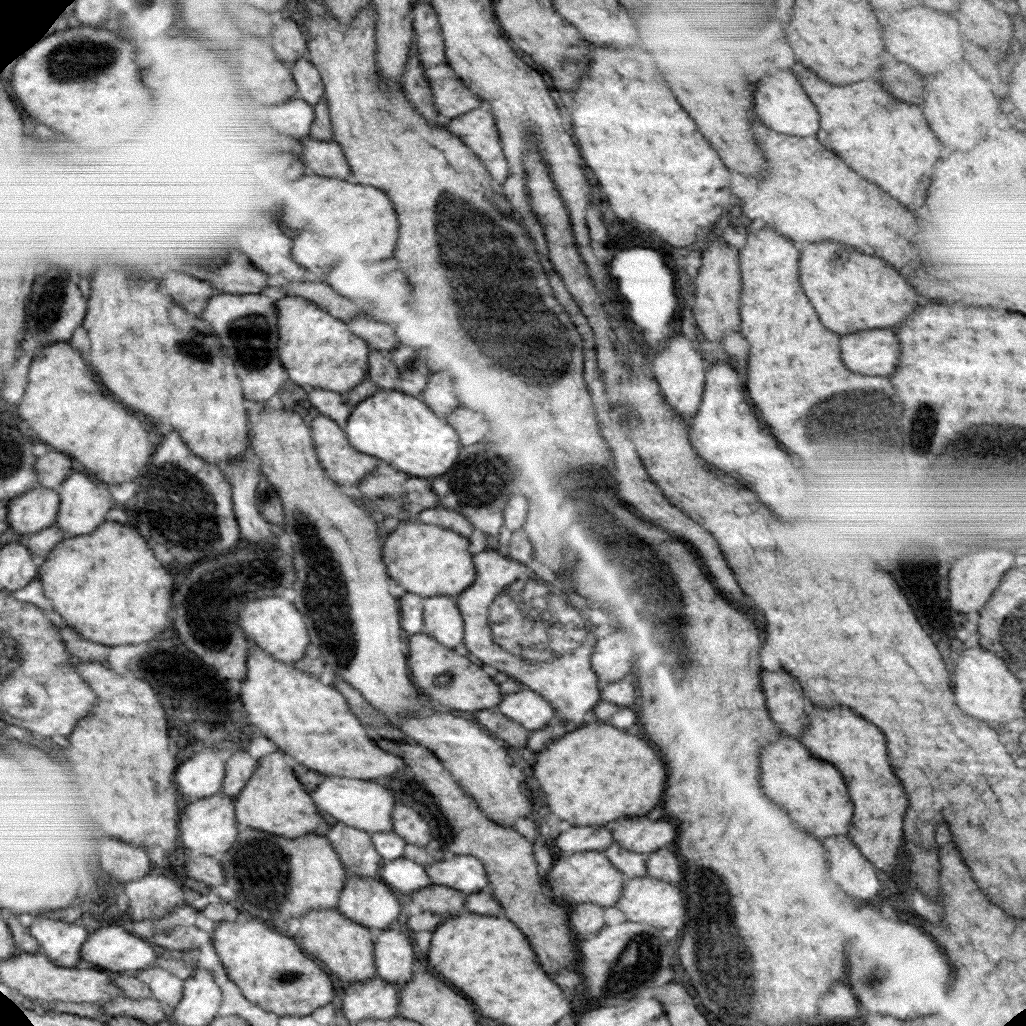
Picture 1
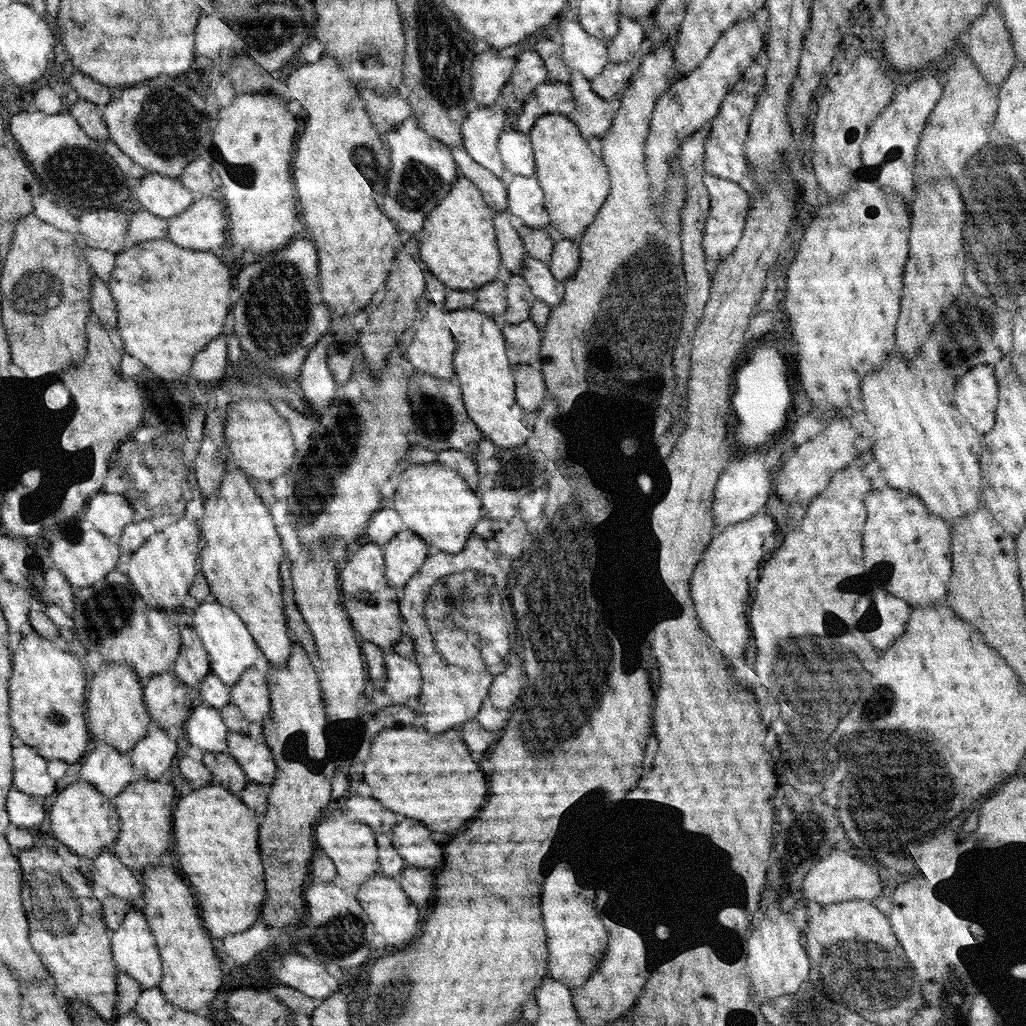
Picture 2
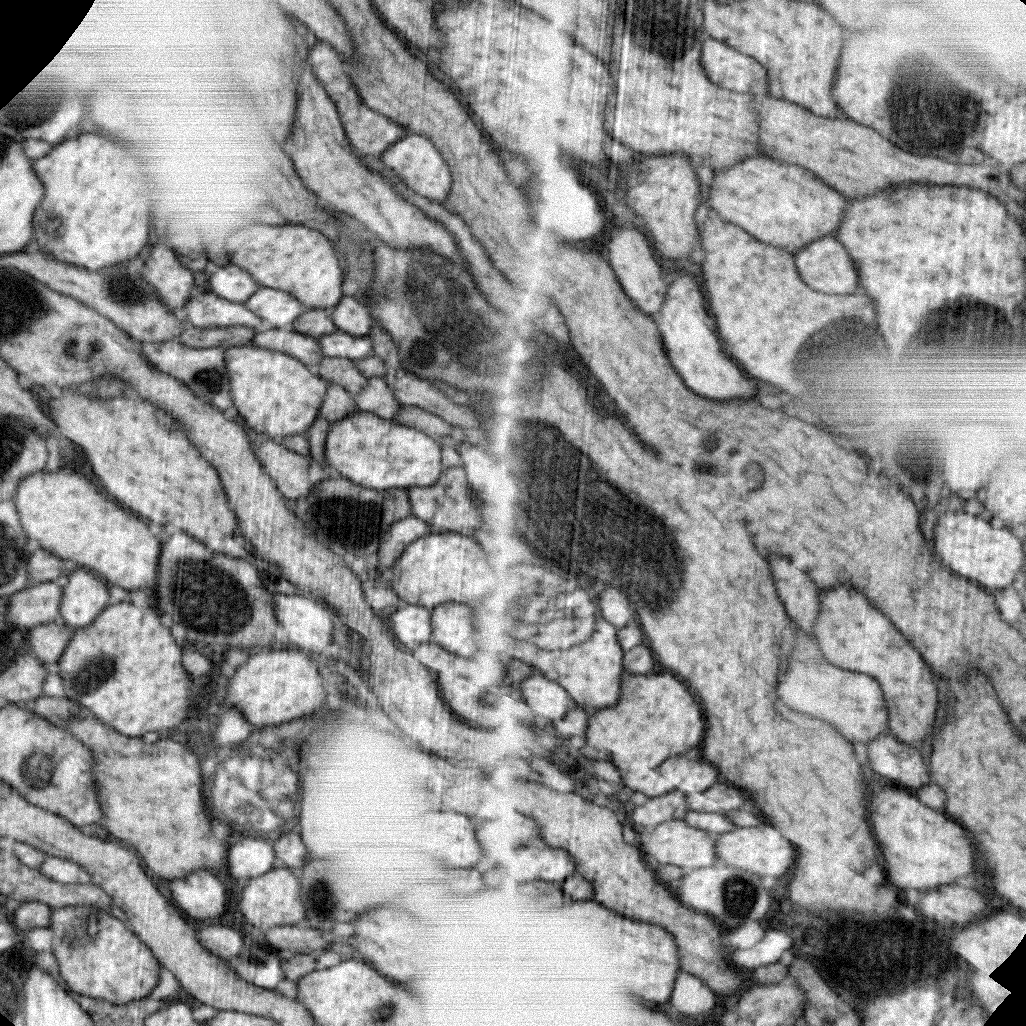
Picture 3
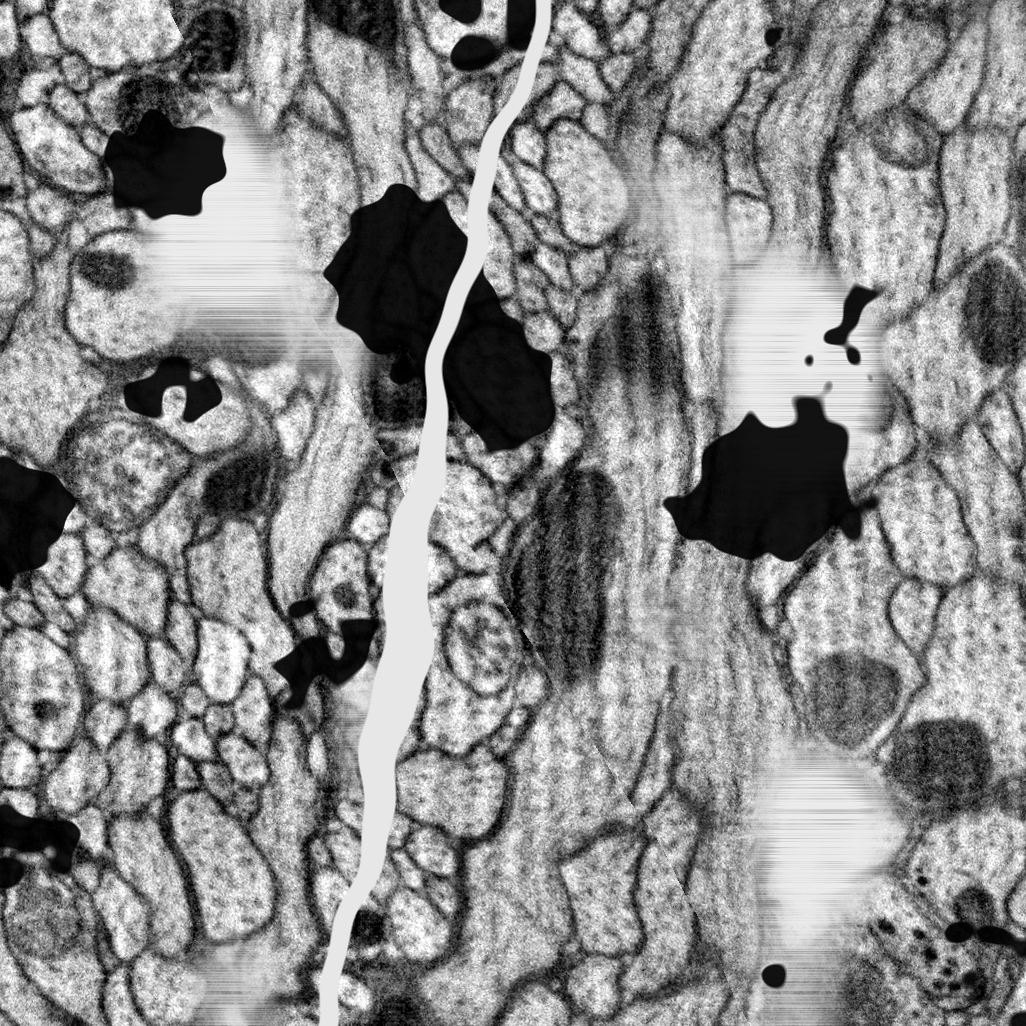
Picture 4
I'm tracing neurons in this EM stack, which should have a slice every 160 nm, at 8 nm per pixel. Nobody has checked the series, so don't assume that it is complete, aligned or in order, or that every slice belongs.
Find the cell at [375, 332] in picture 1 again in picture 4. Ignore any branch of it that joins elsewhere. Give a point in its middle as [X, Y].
[524, 238]

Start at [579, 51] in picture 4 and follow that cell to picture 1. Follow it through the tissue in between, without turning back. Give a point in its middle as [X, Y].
[295, 118]

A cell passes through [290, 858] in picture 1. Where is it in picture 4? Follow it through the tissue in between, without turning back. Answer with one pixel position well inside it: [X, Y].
[136, 589]

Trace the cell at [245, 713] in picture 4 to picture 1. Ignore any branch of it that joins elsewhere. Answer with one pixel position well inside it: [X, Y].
[408, 824]

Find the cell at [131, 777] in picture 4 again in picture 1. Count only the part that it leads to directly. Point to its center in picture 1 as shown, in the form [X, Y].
[451, 1021]

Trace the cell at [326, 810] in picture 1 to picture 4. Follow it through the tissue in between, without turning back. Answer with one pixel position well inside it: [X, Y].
[221, 667]

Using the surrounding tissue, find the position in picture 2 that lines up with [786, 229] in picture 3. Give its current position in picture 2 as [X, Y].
[888, 555]

